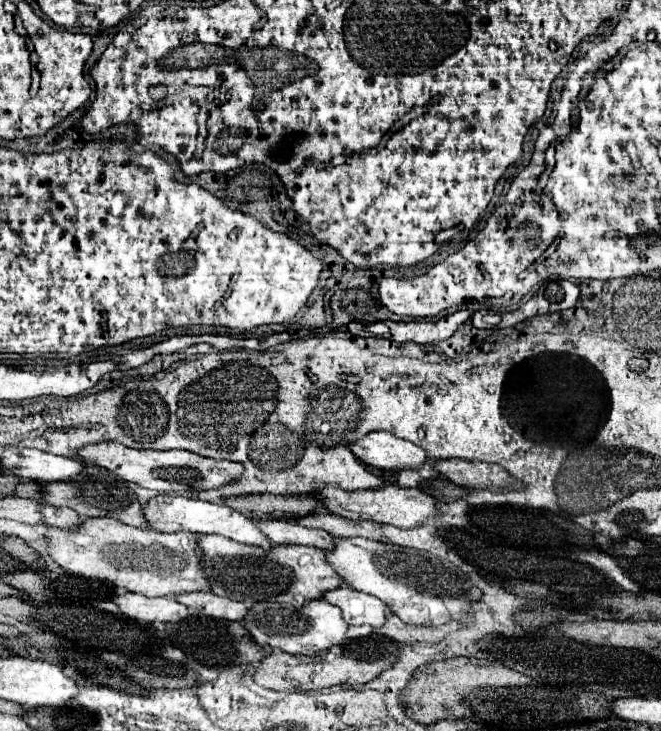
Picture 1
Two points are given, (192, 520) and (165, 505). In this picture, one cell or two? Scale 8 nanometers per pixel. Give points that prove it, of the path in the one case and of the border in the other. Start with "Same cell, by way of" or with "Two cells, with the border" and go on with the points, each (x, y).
Same cell, by way of (192, 518), (176, 509)

